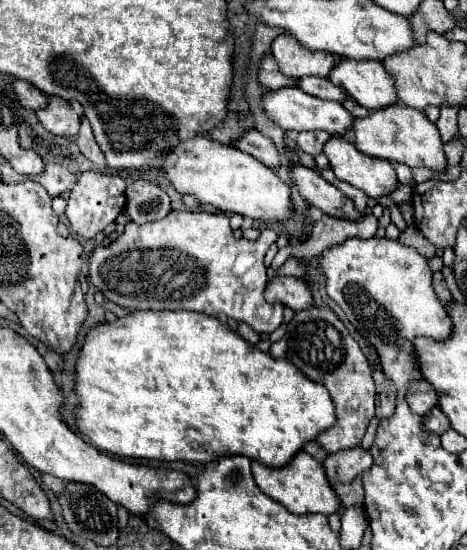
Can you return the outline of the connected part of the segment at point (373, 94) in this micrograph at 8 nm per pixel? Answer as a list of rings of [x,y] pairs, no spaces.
[[[338,57],[336,65],[328,73],[328,81],[344,89],[348,99],[354,99],[366,109],[378,109],[398,101],[392,77],[388,77],[382,63],[374,59],[356,61]]]

